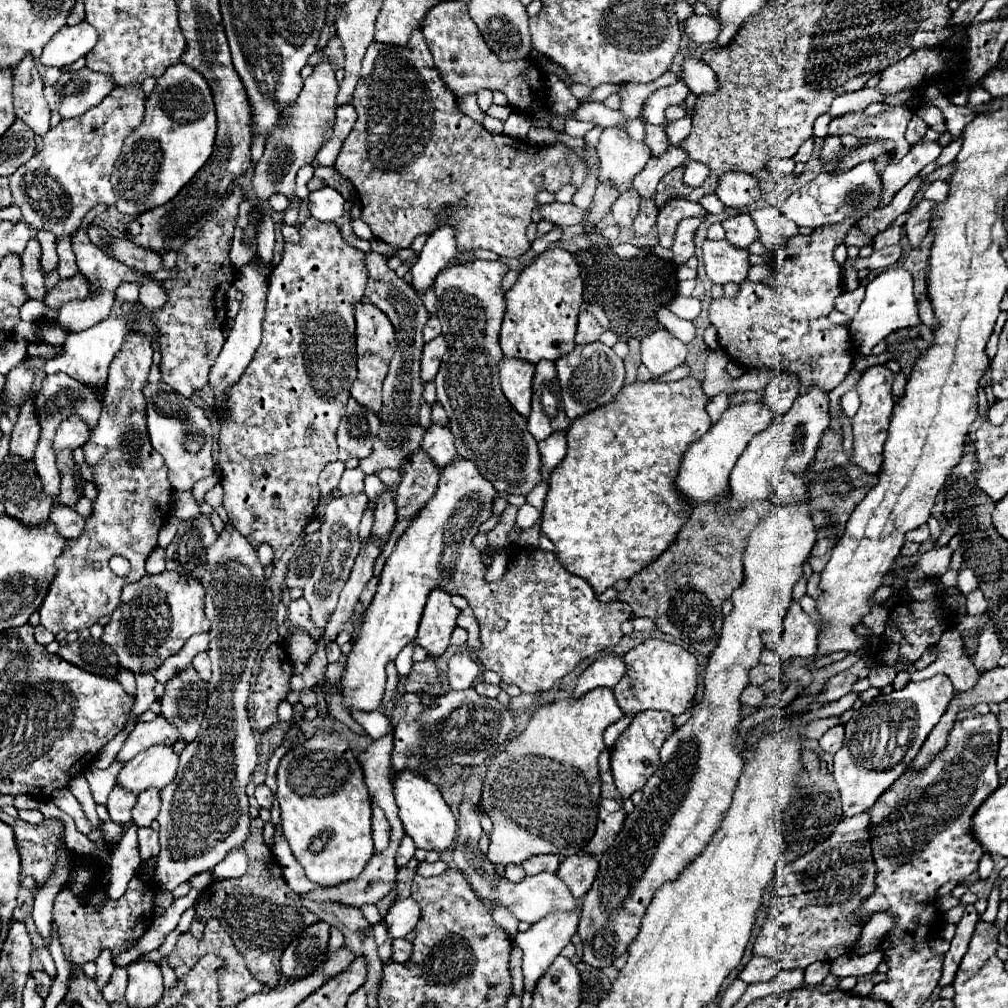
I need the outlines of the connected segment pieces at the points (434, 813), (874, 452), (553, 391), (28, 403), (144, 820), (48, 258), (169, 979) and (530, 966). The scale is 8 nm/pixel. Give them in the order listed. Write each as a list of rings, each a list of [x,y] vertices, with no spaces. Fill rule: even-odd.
[[[411,771],[399,773],[391,781],[391,785],[393,785],[393,793],[395,793],[395,801],[399,807],[399,817],[403,821],[405,833],[415,841],[415,845],[425,851],[433,851],[433,849],[437,853],[447,851],[455,839],[457,821],[455,821],[451,809],[447,807],[447,803],[443,801],[439,787],[435,787],[431,781],[427,781],[423,777],[413,775]]]
[[[885,365],[869,367],[863,377],[857,383],[857,391],[861,397],[861,407],[857,415],[853,417],[853,463],[865,469],[867,473],[879,473],[881,461],[883,461],[883,445],[885,445],[885,433],[889,431],[889,413],[893,413],[893,373]]]
[[[539,361],[533,379],[533,409],[527,419],[529,433],[543,441],[555,431],[567,431],[569,423],[563,409],[561,385],[555,375],[555,363]]]
[[[33,393],[25,399],[19,411],[19,419],[11,433],[11,453],[21,455],[23,459],[33,459],[35,445],[39,441],[41,427],[37,425],[37,415],[33,413]]]
[[[147,789],[139,793],[139,801],[133,807],[133,821],[137,827],[149,827],[153,819],[159,815],[159,791],[157,789]]]
[[[37,231],[35,237],[41,243],[41,269],[47,275],[59,265],[59,255],[55,251],[55,237],[53,233],[45,233],[45,231]]]
[[[161,957],[159,967],[161,967],[161,971],[163,971],[163,981],[165,981],[165,987],[167,987],[167,989],[169,989],[169,985],[173,987],[173,985],[177,983],[177,975],[173,973],[173,969],[171,969],[171,965],[169,965],[169,961],[167,961],[167,957]]]
[[[575,909],[573,913],[549,913],[545,915],[541,921],[533,923],[525,933],[517,933],[515,935],[515,943],[521,947],[523,951],[523,979],[525,979],[525,991],[533,991],[535,983],[539,981],[539,977],[543,977],[543,973],[547,971],[547,967],[553,963],[553,959],[563,951],[563,947],[571,941],[571,937],[577,931],[579,925],[579,917],[581,911]]]

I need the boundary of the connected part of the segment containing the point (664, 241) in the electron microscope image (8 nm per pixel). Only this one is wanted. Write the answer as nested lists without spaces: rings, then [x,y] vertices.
[[[679,197],[679,199],[669,199],[669,201],[665,203],[665,207],[659,211],[659,217],[657,217],[659,243],[661,243],[664,248],[671,249],[673,235],[675,235],[675,227],[679,225],[681,219],[693,216],[708,217],[707,211],[703,209],[699,203],[691,203],[691,201],[683,199],[683,197]]]

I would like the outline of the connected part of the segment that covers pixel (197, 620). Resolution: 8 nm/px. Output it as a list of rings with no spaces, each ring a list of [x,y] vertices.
[[[175,571],[145,575],[139,583],[125,585],[121,603],[113,611],[111,623],[105,625],[101,641],[113,647],[121,667],[133,673],[153,673],[167,657],[177,655],[191,635],[209,631],[203,599],[205,591],[197,579],[183,577]]]

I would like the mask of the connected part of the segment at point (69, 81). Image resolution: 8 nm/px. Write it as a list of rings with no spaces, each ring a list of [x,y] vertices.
[[[83,67],[79,71],[63,73],[55,87],[61,89],[63,93],[57,111],[61,113],[63,119],[69,119],[81,117],[87,109],[103,101],[103,97],[107,97],[109,91],[113,91],[113,79]]]

